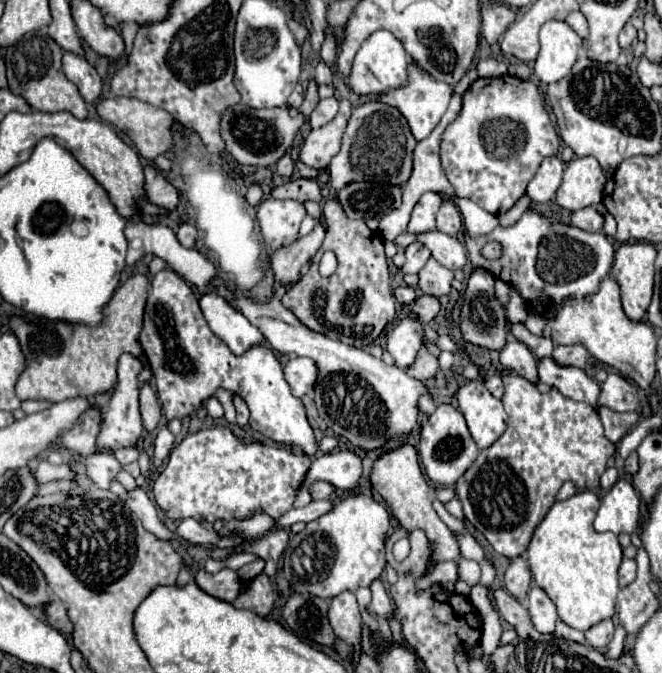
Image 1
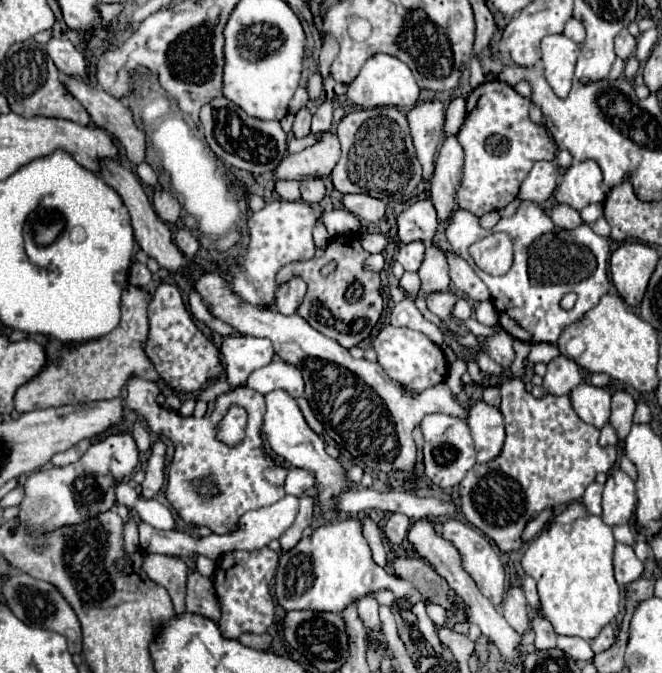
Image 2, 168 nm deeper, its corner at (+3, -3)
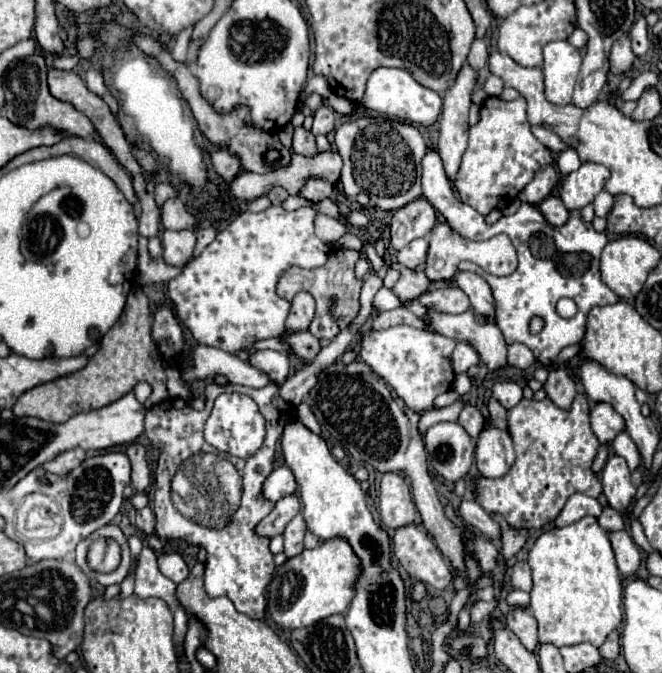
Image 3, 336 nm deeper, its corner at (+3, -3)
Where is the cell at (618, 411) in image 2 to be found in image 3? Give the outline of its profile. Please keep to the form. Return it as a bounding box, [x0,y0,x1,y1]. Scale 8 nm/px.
[612,432,642,472]

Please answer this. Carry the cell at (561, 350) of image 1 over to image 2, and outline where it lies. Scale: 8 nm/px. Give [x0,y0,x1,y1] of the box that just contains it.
[544,354,582,396]

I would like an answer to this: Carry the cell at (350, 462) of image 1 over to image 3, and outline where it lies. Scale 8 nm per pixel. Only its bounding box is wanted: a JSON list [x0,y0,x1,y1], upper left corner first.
[262,466,296,502]

